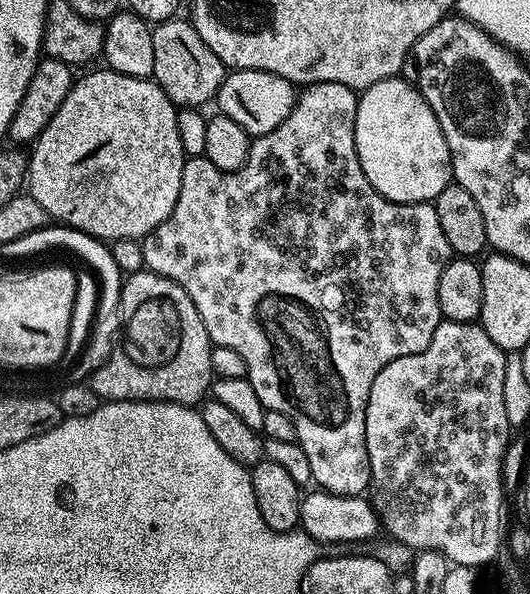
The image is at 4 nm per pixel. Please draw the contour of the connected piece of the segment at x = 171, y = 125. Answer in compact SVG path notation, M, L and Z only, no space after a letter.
M101 67L97 73L88 73L84 78L77 80L73 84L72 90L66 95L62 107L46 123L46 127L40 132L30 149L28 157L28 176L26 178L26 189L30 196L42 207L46 207L49 218L61 226L77 229L80 233L89 233L105 243L111 243L123 237L134 237L143 239L152 232L153 229L162 224L165 219L174 211L174 203L178 203L178 191L182 187L182 167L186 160L182 139L178 139L178 119L176 118L177 106L162 91L162 87L157 85L155 80L144 78L134 78L130 74L116 73L109 67Z

